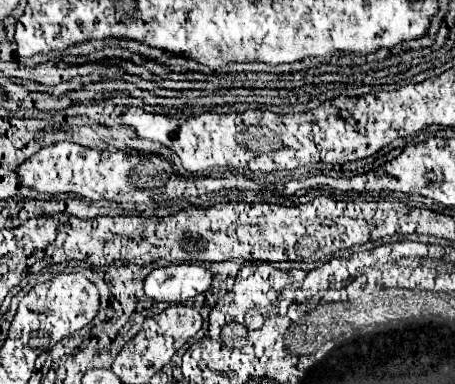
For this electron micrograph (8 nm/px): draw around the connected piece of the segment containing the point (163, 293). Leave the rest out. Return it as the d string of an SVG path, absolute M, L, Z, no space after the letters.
M169 264L155 268L145 280L145 294L157 302L185 302L209 290L213 274L197 264Z

